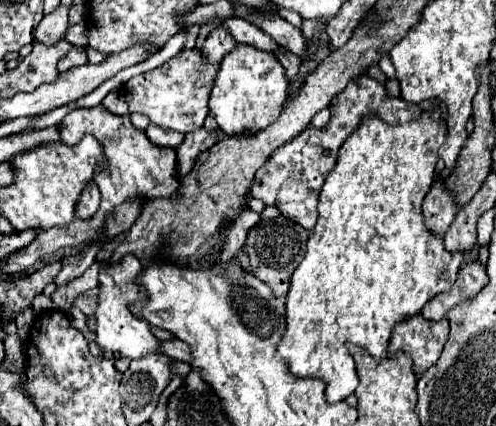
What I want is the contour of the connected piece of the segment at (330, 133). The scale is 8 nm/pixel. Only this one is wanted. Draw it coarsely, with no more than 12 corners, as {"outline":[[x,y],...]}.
{"outline":[[367,73],[257,171],[251,195],[305,229],[343,141],[367,113],[409,123],[421,109]]}

